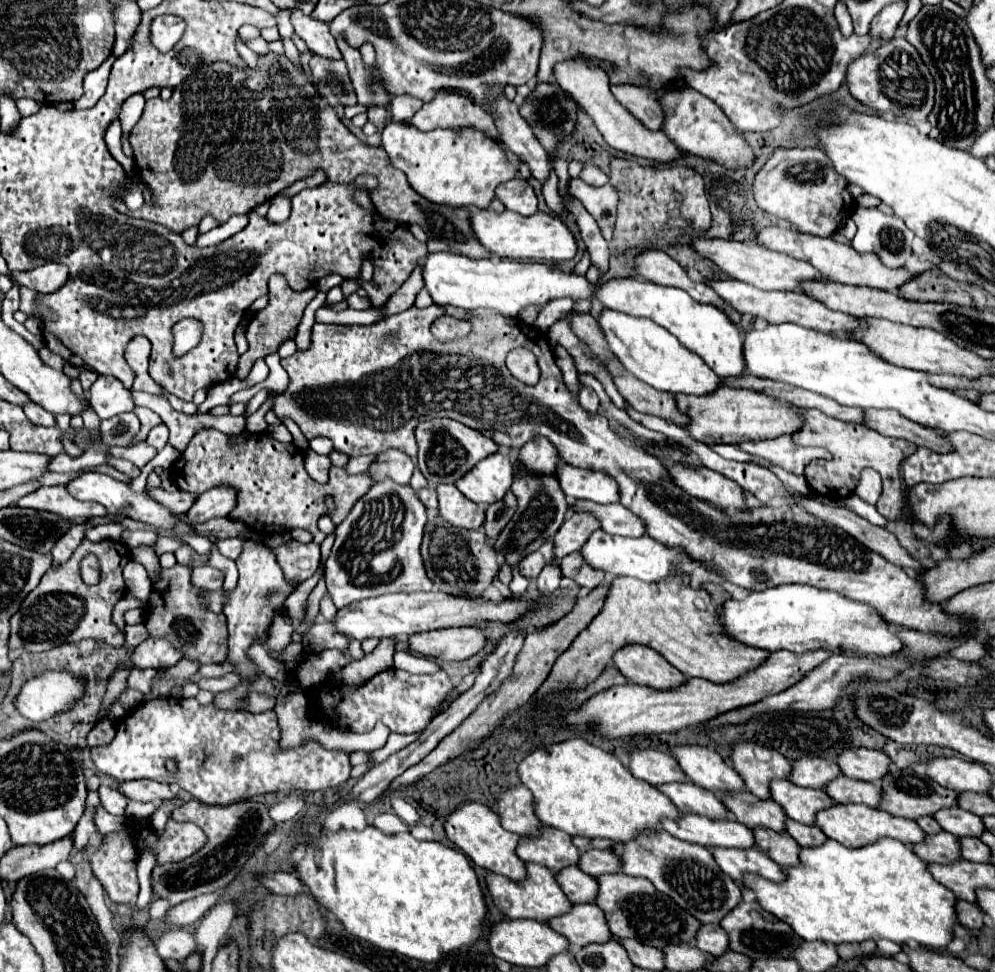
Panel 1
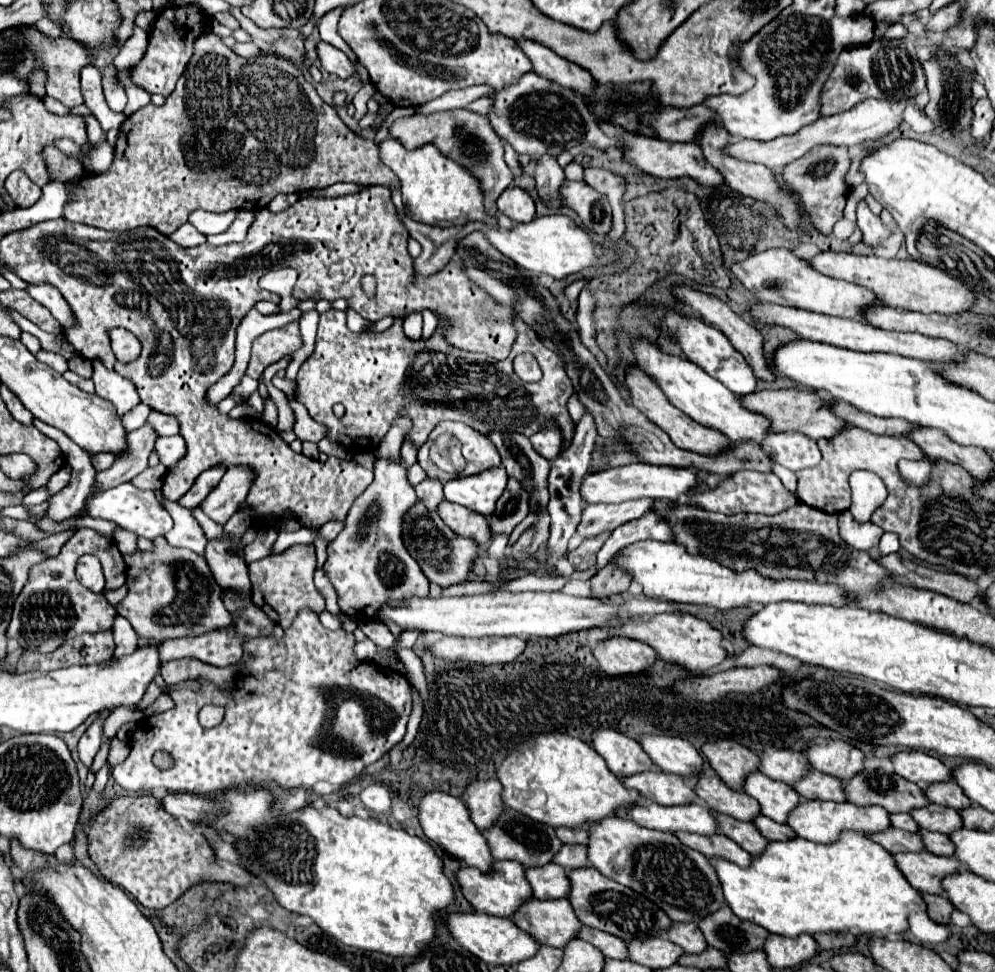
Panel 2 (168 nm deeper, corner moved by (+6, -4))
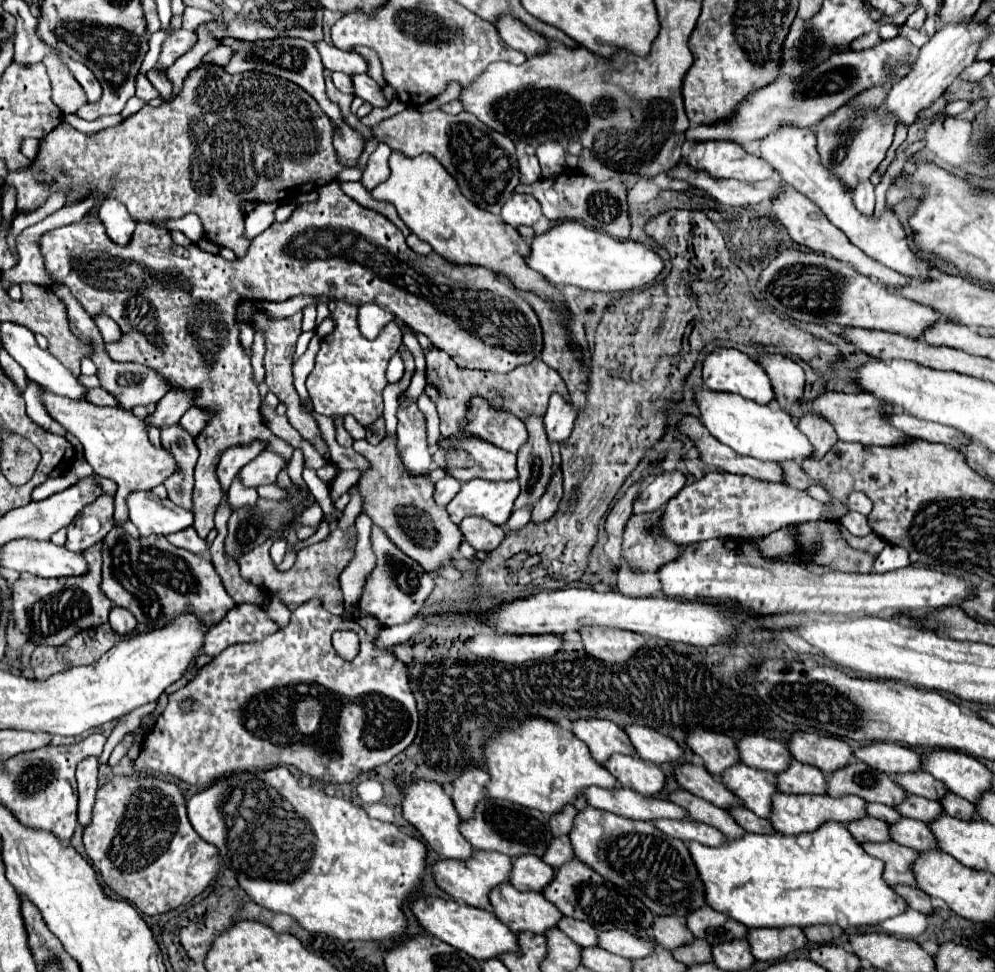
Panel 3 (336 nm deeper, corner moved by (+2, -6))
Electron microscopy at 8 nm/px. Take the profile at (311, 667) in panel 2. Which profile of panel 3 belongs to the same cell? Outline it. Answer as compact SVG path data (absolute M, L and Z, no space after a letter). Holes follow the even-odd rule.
M318 598L308 600L306 604L298 606L292 612L288 626L280 628L276 634L266 636L266 638L262 638L258 642L254 640L254 642L234 644L234 646L226 648L208 666L204 666L188 686L184 686L182 690L178 690L172 696L168 696L168 706L166 706L164 714L156 720L156 726L150 730L150 734L146 736L146 740L144 740L142 748L140 748L140 756L138 756L136 764L134 764L134 772L136 774L148 774L148 772L150 774L170 774L170 776L180 778L180 780L184 780L188 784L206 788L206 786L214 784L218 778L228 776L230 772L270 770L270 768L274 768L278 764L280 766L292 766L292 768L300 770L302 774L318 778L318 780L324 780L324 782L352 782L358 774L368 772L368 770L372 770L376 766L382 766L382 764L390 762L396 754L400 754L402 750L406 750L412 744L412 740L416 736L416 728L418 728L418 710L416 710L416 702L414 702L414 696L412 696L410 686L408 686L406 666L390 650L378 648L376 640L378 640L378 636L366 634L350 616L348 616L348 620L342 622L340 616L334 616L334 614L326 612L326 608L322 608L322 600L318 600ZM344 628L346 630L354 630L360 636L360 652L352 662L340 658L336 654L336 650L332 648L332 642L330 642L332 634L336 630L344 630ZM184 700L196 700L196 708L190 710L190 712L184 712L180 708L180 704Z

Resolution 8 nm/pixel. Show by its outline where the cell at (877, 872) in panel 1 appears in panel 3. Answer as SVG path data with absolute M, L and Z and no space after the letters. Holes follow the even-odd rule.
M828 822L810 832L812 844L802 848L796 836L780 832L750 834L742 838L726 840L722 846L702 846L700 842L686 842L694 866L700 872L700 880L706 888L706 904L716 912L722 912L748 928L784 928L784 926L814 926L836 924L838 914L844 914L852 926L872 926L886 918L894 918L906 912L906 902L884 882L884 864L878 858L868 856L862 846L852 838L840 822Z

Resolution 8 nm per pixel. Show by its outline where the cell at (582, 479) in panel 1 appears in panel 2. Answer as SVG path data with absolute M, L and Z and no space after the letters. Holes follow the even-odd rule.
M636 462L620 468L610 468L604 472L594 472L586 474L582 478L580 494L582 500L588 504L618 504L618 502L628 502L628 500L638 500L638 498L666 498L666 500L682 500L686 494L698 488L698 474L690 468L674 468L674 466L654 466L646 462Z

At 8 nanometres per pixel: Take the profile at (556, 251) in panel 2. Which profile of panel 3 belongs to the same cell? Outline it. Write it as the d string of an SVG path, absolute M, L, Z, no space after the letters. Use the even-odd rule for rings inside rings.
M562 222L554 228L550 228L548 232L536 236L530 248L532 248L532 254L526 258L526 264L532 270L540 272L548 282L552 282L556 286L572 284L572 286L578 286L584 290L594 290L594 292L596 290L600 290L600 292L630 292L630 290L642 288L648 282L652 282L664 268L664 260L650 246L646 246L642 242L634 242L634 240L620 242L620 240L612 238L610 234L586 228L578 222Z

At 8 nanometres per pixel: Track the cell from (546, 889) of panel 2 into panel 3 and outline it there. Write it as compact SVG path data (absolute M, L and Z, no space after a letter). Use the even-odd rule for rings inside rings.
M516 856L510 884L516 890L540 892L554 878L554 868L546 866L538 856Z

